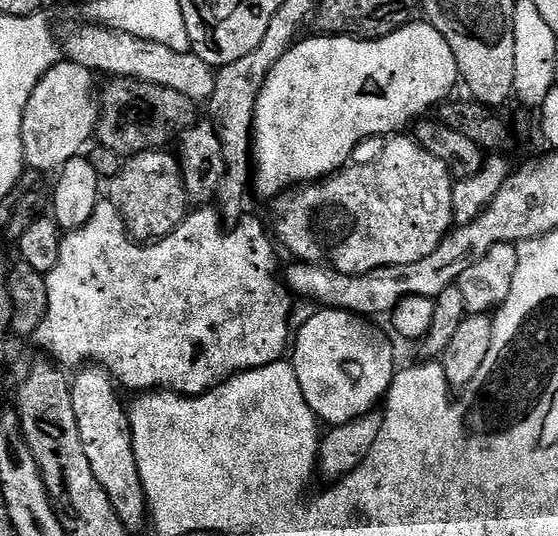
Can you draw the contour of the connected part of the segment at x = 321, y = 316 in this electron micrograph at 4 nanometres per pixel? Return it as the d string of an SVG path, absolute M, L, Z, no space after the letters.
M323 308L315 311L313 318L309 318L309 322L305 322L305 326L298 329L294 337L293 367L297 374L297 382L301 382L301 394L324 425L348 424L350 420L356 420L358 416L372 411L378 405L375 403L378 400L380 403L381 398L386 397L391 391L391 384L397 371L395 348L387 341L386 334L378 332L371 324L374 323L353 312L343 312L340 308Z

